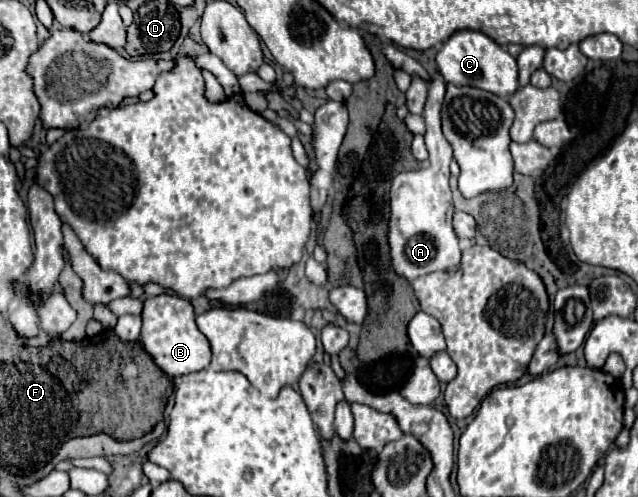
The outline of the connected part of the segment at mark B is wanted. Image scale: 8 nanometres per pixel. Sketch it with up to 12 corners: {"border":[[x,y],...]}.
{"border":[[187,298],[143,304],[141,346],[163,374],[205,370],[211,344]]}

